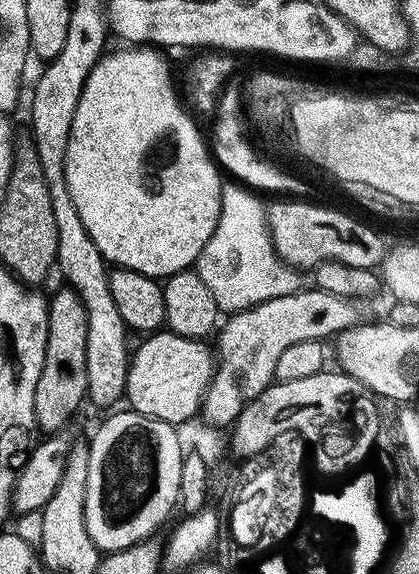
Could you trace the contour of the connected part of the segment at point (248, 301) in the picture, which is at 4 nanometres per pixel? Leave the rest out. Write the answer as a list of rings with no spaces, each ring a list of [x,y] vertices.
[[[230,182],[223,188],[221,195],[222,205],[219,208],[218,225],[213,235],[210,236],[209,243],[202,249],[198,257],[195,270],[209,287],[213,294],[220,312],[234,313],[253,307],[271,298],[279,298],[293,294],[302,288],[302,274],[290,266],[279,257],[272,243],[271,232],[268,231],[266,206],[261,203],[261,198],[254,190],[248,189],[238,182]]]

